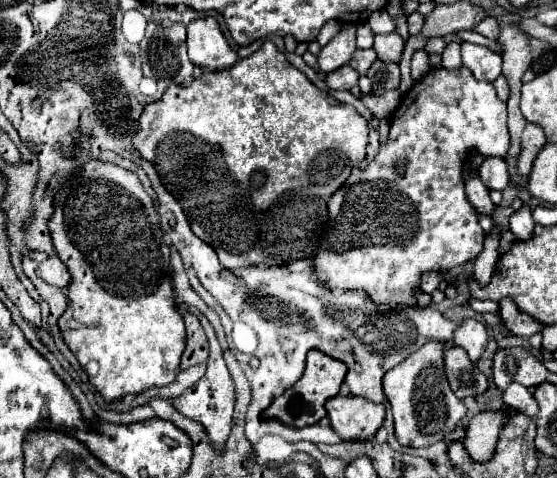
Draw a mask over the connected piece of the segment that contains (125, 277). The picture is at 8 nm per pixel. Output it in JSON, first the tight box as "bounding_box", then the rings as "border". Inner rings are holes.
{"bounding_box":[49,161,185,403],"border":[[[89,161],[55,195],[55,215],[49,221],[49,231],[57,255],[73,277],[67,287],[69,305],[59,319],[61,337],[79,361],[95,359],[99,363],[99,373],[91,377],[91,383],[101,397],[111,403],[127,395],[169,385],[179,371],[179,359],[185,349],[185,325],[173,303],[169,247],[159,227],[153,201],[139,179],[111,163]]]}

